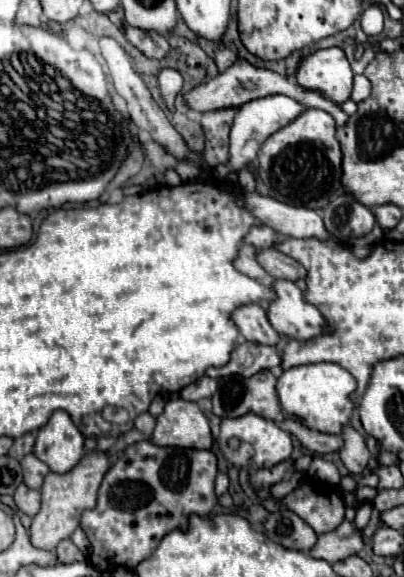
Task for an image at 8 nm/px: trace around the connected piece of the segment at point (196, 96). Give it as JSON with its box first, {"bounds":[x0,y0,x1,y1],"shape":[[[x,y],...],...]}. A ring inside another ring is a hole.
{"bounds":[183,60,349,126],"shape":[[[239,60],[237,64],[233,64],[231,68],[227,68],[223,74],[217,74],[215,78],[211,78],[209,82],[189,90],[183,94],[183,100],[185,104],[191,108],[191,110],[197,110],[197,112],[205,112],[205,110],[223,110],[225,106],[237,106],[241,108],[243,104],[251,102],[251,100],[257,100],[257,98],[263,98],[263,96],[273,96],[273,94],[285,94],[289,98],[297,98],[297,102],[301,102],[303,106],[307,108],[321,108],[325,112],[329,112],[337,126],[345,126],[345,122],[349,122],[349,116],[333,102],[321,98],[317,92],[313,90],[305,90],[301,88],[299,84],[287,80],[287,78],[281,78],[277,72],[271,72],[271,70],[263,70],[263,68],[255,68],[251,66],[249,62],[245,60]]]}

